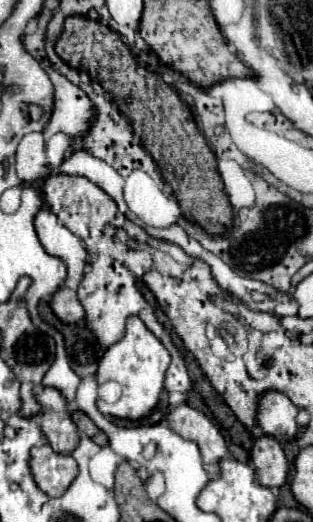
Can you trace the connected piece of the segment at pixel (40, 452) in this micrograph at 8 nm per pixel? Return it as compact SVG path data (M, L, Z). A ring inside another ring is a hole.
M50 444L32 448L30 468L36 484L48 496L62 496L78 476L76 460L70 454L54 452Z

